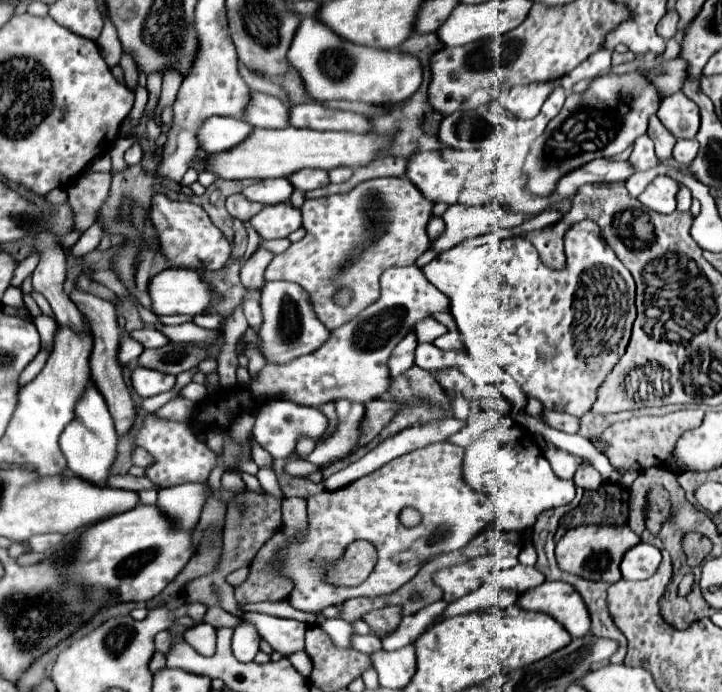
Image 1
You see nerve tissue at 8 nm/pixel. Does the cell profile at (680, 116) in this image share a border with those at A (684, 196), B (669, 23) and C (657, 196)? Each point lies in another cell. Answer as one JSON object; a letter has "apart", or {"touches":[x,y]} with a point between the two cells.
{"A":"apart","B":"apart","C":"apart"}

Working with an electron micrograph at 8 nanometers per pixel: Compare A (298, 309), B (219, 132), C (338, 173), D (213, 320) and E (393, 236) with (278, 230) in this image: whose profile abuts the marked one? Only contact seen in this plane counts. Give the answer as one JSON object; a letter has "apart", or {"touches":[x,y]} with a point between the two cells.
{"A":"apart","B":"apart","C":"apart","D":"apart","E":{"touches":[301,216]}}

